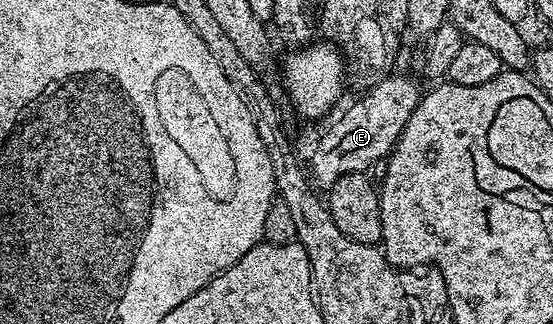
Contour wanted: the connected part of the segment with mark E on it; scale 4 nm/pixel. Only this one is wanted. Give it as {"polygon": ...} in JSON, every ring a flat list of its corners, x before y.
{"polygon":[[393,74,379,77,373,83,375,86,363,98,356,99,319,140,309,166,313,181,319,187,322,185,322,188,328,188,336,184,340,176,369,171,369,166,376,165,378,161,379,165,394,149,398,137,404,132,412,112,418,106,420,89,416,79,406,74]]}

